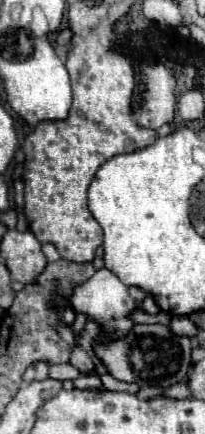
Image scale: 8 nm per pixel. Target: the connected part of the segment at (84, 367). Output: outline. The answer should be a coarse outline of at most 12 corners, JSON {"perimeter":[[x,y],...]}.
{"perimeter":[[81,347],[72,349],[71,365],[83,373],[93,371],[93,361]]}

